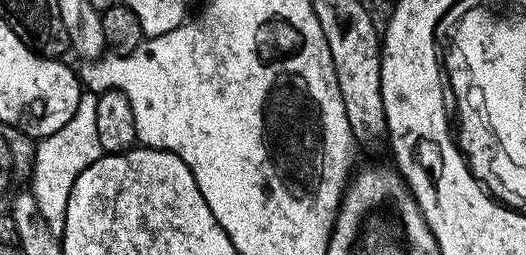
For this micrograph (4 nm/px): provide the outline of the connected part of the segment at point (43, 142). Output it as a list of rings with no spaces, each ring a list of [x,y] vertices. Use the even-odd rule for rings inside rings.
[[[83,95],[72,119],[60,127],[52,135],[41,138],[34,151],[34,169],[28,178],[29,192],[34,194],[36,207],[40,207],[40,215],[44,215],[44,223],[54,234],[60,235],[64,231],[64,219],[68,211],[68,195],[72,195],[72,183],[96,159],[104,156],[100,147],[100,135],[96,131],[96,103],[97,96]]]

